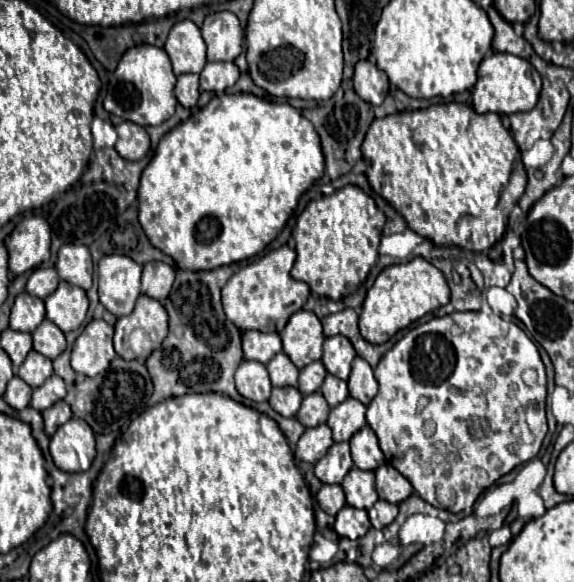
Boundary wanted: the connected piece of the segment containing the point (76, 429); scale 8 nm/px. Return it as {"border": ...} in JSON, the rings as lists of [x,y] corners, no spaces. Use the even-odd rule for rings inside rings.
{"border":[[[72,417],[50,439],[50,455],[62,471],[76,473],[90,469],[96,457],[92,427],[84,419]]]}

